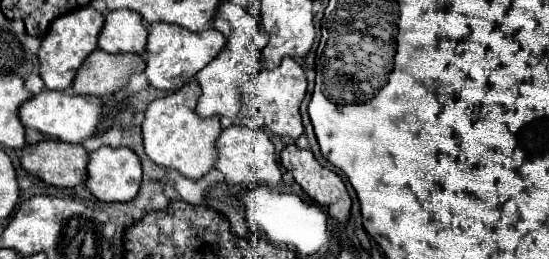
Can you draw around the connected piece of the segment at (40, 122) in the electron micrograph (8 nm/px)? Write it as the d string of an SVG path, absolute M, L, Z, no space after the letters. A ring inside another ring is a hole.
M48 89L24 101L18 109L18 115L24 127L36 129L44 133L48 139L58 139L66 143L80 143L82 139L92 137L102 113L104 113L104 103L94 95L72 95L72 93L48 91Z

